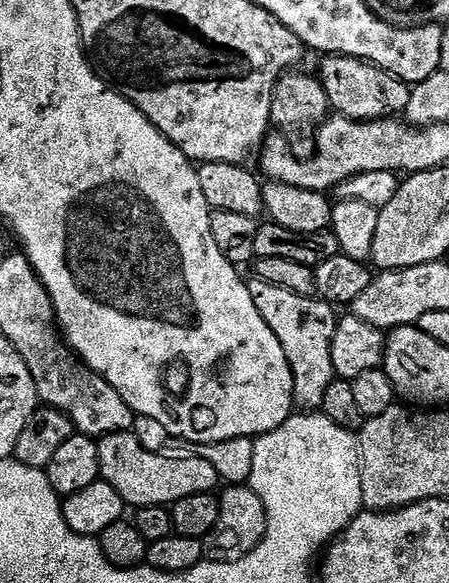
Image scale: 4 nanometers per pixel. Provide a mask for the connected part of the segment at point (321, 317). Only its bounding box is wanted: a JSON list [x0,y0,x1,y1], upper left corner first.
[249,279,338,411]

